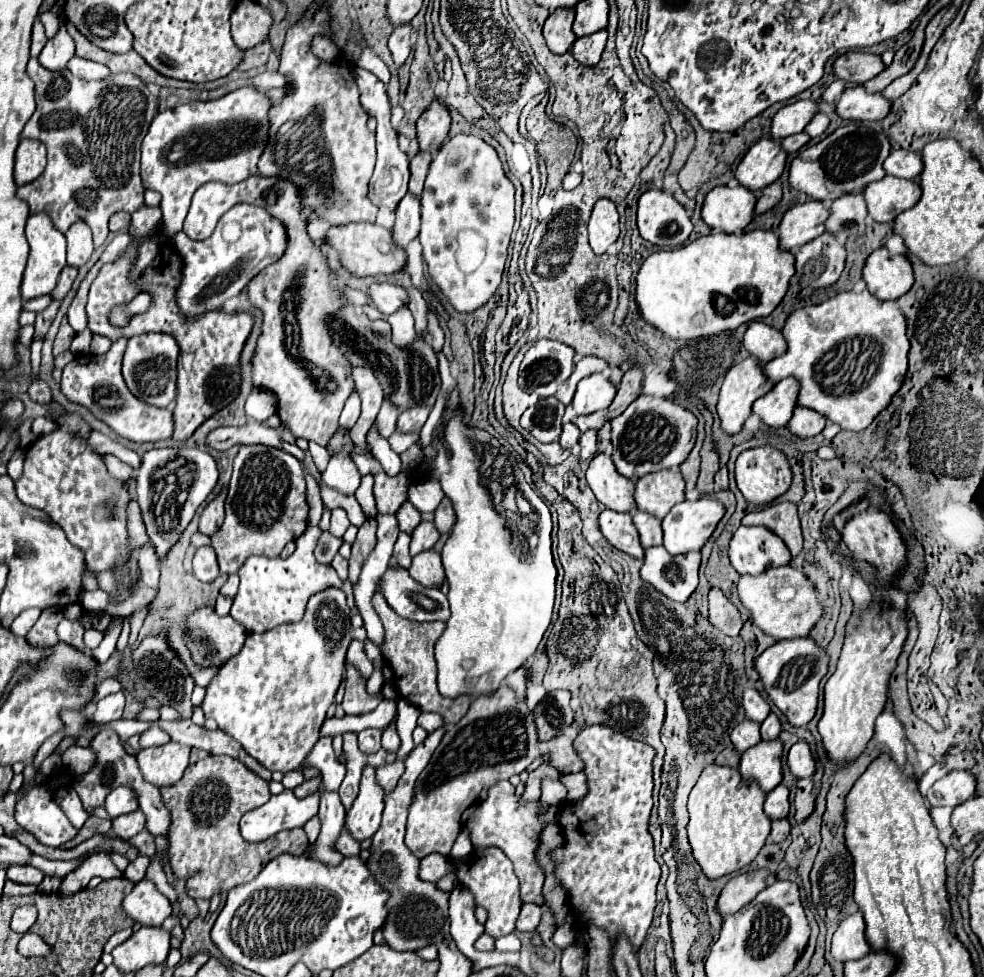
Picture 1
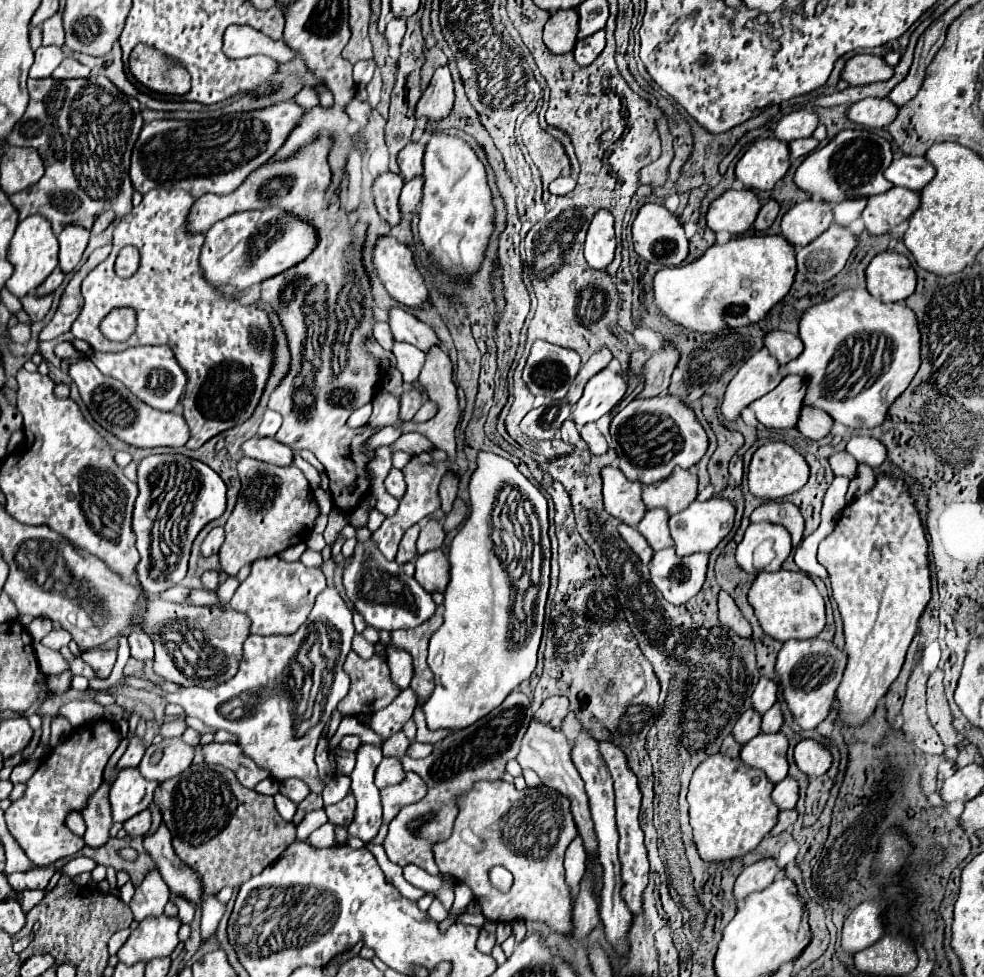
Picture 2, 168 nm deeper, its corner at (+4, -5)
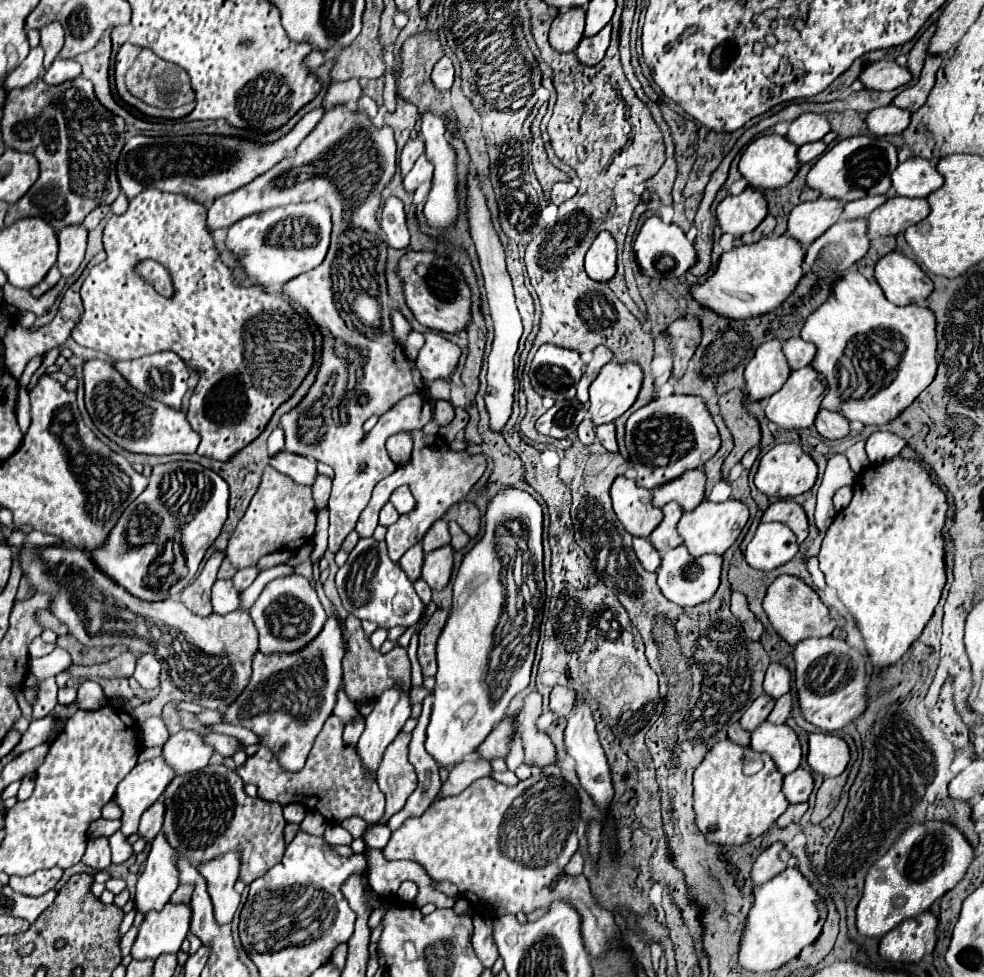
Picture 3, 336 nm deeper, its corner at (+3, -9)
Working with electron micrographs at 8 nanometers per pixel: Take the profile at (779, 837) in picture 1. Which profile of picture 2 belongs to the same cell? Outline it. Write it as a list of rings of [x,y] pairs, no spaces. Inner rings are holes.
[[[792,809],[792,811],[782,811],[782,813],[778,815],[778,823],[776,823],[776,827],[770,831],[770,835],[780,835],[784,829],[788,829],[788,827],[796,821],[796,817],[798,817],[798,811],[796,811],[796,809]]]

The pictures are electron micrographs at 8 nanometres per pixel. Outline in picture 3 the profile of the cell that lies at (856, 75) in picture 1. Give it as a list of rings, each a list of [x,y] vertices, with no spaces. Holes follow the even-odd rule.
[[[883,59],[883,61],[875,61],[869,63],[861,75],[859,81],[867,87],[867,89],[877,89],[877,91],[891,91],[897,89],[905,83],[911,81],[911,73],[907,67],[899,67],[895,61],[891,59]]]

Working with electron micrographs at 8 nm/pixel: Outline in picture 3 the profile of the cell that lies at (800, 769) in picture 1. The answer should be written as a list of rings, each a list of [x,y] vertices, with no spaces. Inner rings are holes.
[[[813,733],[809,735],[807,761],[811,771],[823,777],[837,777],[845,771],[849,763],[849,747],[843,739],[835,735]]]

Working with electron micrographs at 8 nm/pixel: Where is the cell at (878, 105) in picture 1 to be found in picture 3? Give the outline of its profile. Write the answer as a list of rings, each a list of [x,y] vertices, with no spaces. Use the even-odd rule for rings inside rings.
[[[887,105],[887,107],[869,111],[865,117],[865,123],[873,135],[883,137],[891,133],[901,133],[909,125],[909,119],[911,119],[909,111],[903,111],[895,105]]]

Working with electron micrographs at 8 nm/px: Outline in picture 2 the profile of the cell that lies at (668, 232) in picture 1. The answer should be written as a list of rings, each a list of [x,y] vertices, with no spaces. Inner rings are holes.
[[[646,203],[638,211],[632,225],[632,239],[634,239],[634,251],[648,263],[676,267],[688,257],[688,239],[684,235],[684,227],[664,205],[658,203]]]

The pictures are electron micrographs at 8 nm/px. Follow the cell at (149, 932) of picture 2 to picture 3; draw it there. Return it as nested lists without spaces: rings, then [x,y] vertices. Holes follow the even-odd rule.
[[[167,903],[161,911],[145,915],[131,949],[133,959],[157,959],[163,953],[177,953],[189,931],[189,905]]]

